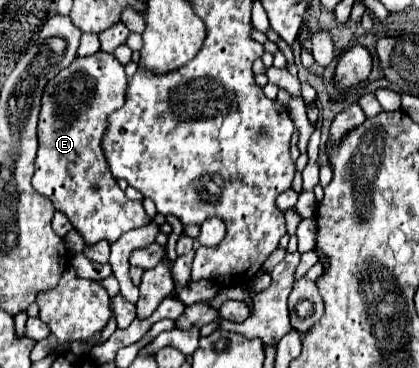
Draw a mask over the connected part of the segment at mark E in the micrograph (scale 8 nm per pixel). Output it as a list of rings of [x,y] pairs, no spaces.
[[[99,50],[93,56],[77,56],[53,80],[47,82],[39,112],[39,152],[33,188],[49,196],[57,210],[67,214],[73,228],[81,232],[87,244],[99,240],[115,242],[121,234],[147,226],[151,218],[141,202],[131,202],[119,188],[117,178],[109,172],[103,152],[107,120],[123,108],[129,80],[123,66],[113,54]]]

